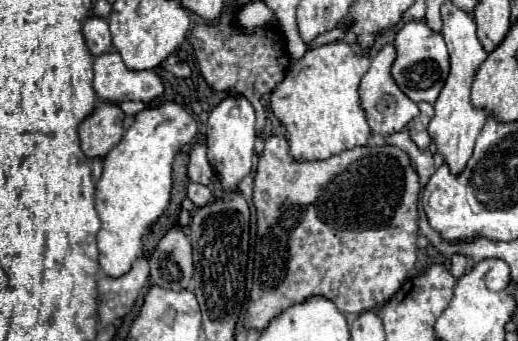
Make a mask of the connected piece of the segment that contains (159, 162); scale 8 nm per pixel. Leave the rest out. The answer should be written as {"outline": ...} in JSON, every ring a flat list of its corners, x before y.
{"outline":[[162,101,160,105,148,105,140,113,136,113,134,125,124,133,122,141,104,157,104,171,100,181,96,183,95,208,102,221,102,229,98,231,98,249,100,249,100,267,110,277,124,275,136,257,142,251,142,235,144,231,166,211,172,189,172,163,176,153,194,139,198,125,194,117,184,111,176,101]]}

